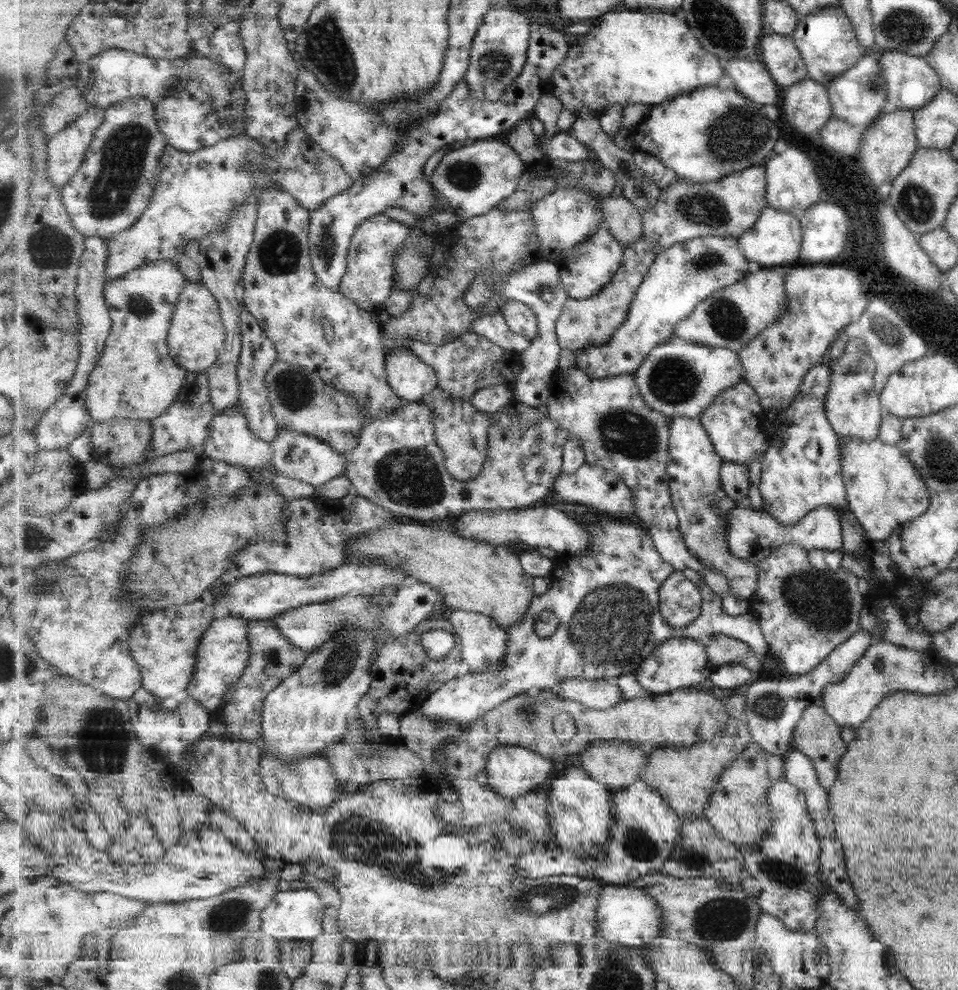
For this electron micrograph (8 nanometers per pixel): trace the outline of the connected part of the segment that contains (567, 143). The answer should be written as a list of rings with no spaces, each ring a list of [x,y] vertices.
[[[559,132],[553,138],[545,138],[544,136],[537,138],[537,146],[543,152],[544,157],[559,158],[569,162],[585,162],[593,159],[587,146],[568,133]]]

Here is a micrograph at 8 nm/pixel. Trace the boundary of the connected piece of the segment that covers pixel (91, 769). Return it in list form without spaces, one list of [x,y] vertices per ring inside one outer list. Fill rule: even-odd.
[[[58,673],[45,688],[45,706],[42,707],[41,720],[35,736],[46,741],[52,749],[60,753],[65,760],[76,768],[85,779],[89,789],[116,798],[131,813],[131,816],[147,819],[157,831],[165,847],[176,845],[187,832],[199,830],[203,822],[213,814],[225,814],[222,806],[198,795],[188,781],[177,771],[173,763],[162,759],[155,750],[149,750],[137,736],[133,726],[130,708],[126,699],[113,698],[103,694],[96,687],[89,686],[72,676]]]

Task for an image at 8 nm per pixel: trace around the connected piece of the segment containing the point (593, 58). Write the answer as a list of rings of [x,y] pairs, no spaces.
[[[621,5],[603,14],[593,23],[593,28],[573,43],[567,59],[557,67],[553,75],[554,90],[551,94],[561,99],[564,108],[578,116],[580,108],[591,107],[601,114],[615,105],[625,107],[635,103],[657,105],[704,86],[717,86],[724,76],[724,67],[719,58],[707,52],[693,35],[686,20],[679,20],[675,14],[657,11],[635,11]]]

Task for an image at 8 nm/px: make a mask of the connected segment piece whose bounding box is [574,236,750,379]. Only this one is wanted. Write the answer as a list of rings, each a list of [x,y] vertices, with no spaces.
[[[699,237],[660,252],[633,299],[628,317],[611,340],[601,346],[587,346],[575,352],[576,366],[593,378],[635,374],[641,363],[676,332],[676,326],[690,318],[697,305],[749,274],[749,259],[736,238]]]

